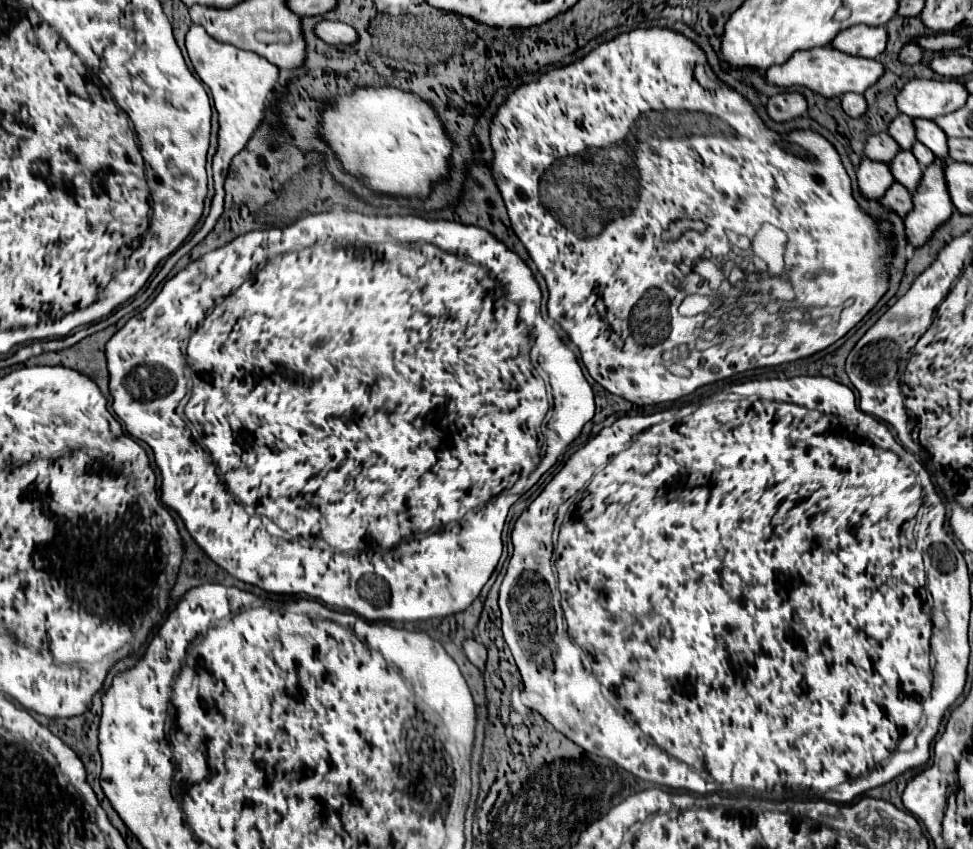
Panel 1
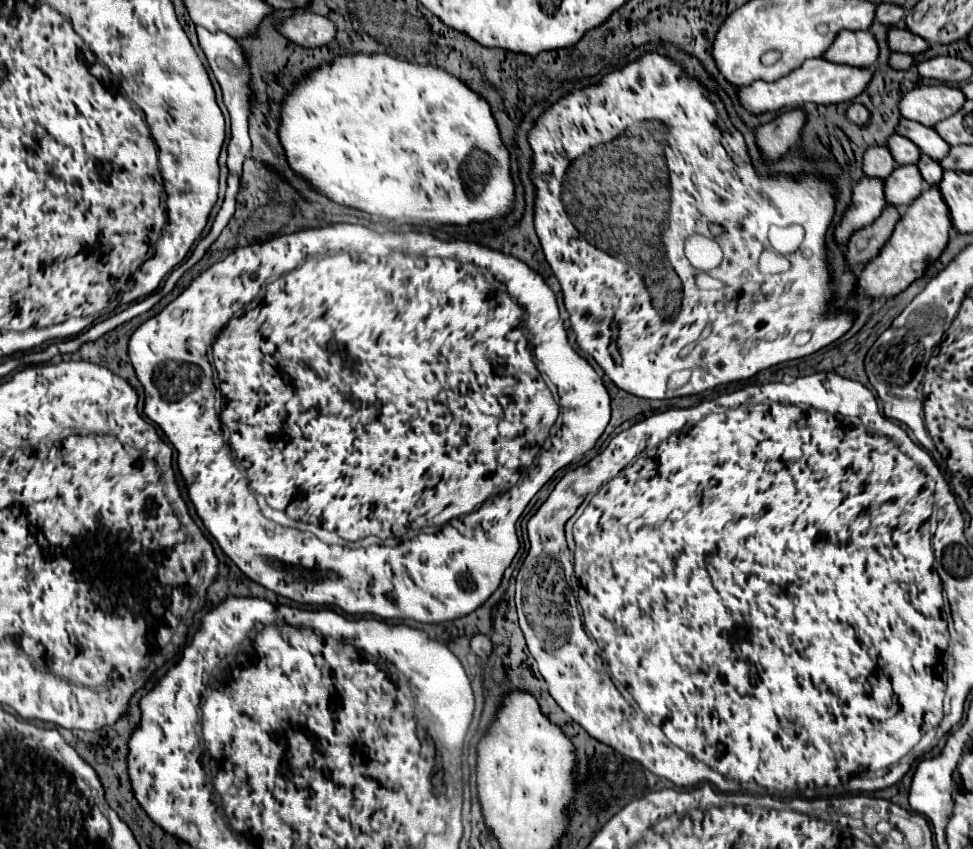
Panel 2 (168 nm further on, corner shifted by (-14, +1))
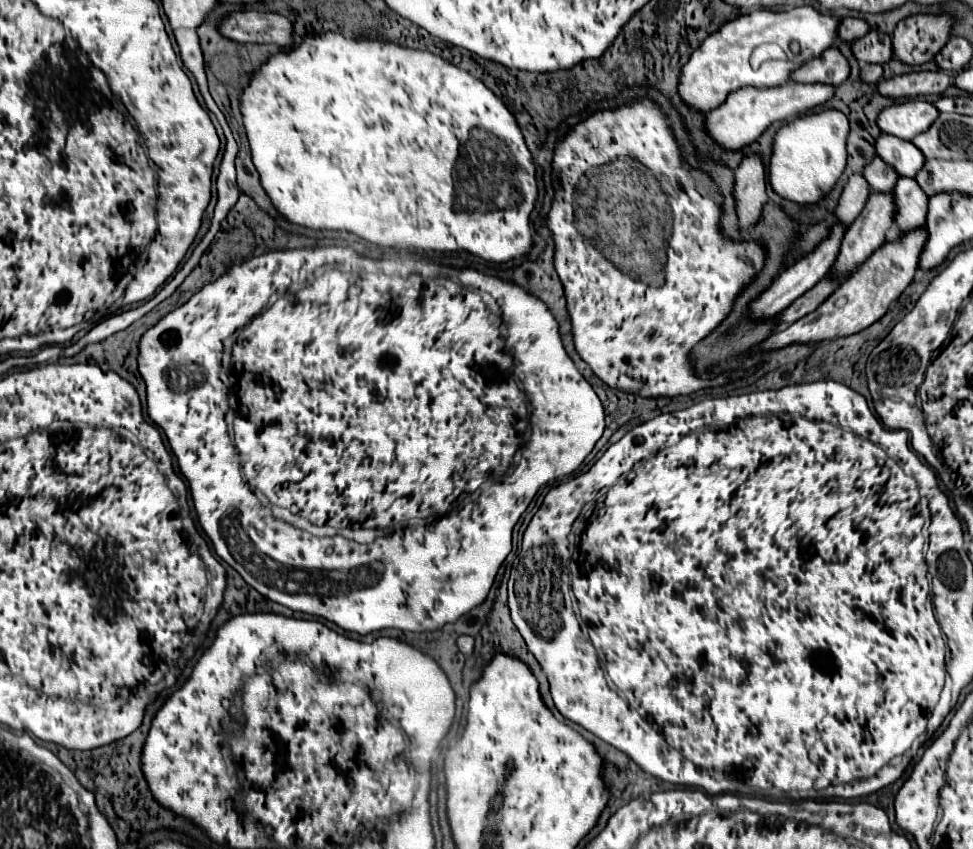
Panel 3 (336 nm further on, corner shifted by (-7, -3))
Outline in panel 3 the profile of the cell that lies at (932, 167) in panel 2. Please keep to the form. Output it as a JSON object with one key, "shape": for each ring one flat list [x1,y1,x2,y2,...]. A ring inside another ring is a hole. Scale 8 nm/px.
{"shape":[[901,177,893,187,893,203,895,215,893,223,897,227,897,235,905,235,907,231,921,229,925,225,927,215,927,195,917,187,915,179]]}

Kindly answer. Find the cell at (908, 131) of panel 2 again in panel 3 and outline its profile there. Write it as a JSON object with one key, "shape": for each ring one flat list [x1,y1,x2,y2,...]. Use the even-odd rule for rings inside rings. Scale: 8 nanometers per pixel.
{"shape":[[879,135,875,141,875,153,883,163,897,171,897,177,915,177,925,163,925,157,913,143,893,135]]}

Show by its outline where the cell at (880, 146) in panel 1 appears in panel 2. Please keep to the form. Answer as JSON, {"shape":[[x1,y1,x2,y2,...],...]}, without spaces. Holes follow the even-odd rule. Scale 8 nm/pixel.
{"shape":[[886,145,882,147,868,147,864,153,864,173,868,177,882,177,886,179,896,167,896,161,892,159,892,153,888,151]]}

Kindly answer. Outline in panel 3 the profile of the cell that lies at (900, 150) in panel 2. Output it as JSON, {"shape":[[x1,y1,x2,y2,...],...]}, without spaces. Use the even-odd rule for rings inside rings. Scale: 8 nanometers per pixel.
{"shape":[[875,157,861,173,869,185,869,191,871,193,889,193,897,181,897,175,895,171,885,165,879,157]]}

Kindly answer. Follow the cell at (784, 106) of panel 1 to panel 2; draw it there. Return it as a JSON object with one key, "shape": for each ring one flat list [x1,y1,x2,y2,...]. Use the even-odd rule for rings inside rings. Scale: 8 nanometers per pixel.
{"shape":[[802,107,786,111,772,119,770,123,756,129,756,139,760,149,770,157,778,159,784,155,794,143,798,143,802,127,806,125,806,111]]}

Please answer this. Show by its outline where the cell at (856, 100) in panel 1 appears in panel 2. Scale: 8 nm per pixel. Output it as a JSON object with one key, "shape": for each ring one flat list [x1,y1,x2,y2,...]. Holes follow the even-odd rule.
{"shape":[[852,103,850,109,846,111,846,115,848,115,848,119,850,119,852,123,856,123,856,125,866,125,868,119,870,119,870,113,868,113,868,109,866,109,862,103]]}

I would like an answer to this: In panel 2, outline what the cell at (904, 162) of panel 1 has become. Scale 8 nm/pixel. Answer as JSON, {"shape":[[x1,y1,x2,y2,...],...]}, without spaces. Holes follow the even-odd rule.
{"shape":[[908,163,908,167,896,167,884,185,888,205,898,207,908,207,926,187,920,179,920,169,914,163]]}

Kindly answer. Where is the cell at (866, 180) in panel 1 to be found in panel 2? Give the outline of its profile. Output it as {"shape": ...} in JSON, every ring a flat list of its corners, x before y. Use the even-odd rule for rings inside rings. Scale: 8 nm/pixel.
{"shape":[[864,175,854,187,852,207,846,211,842,223,836,227,836,241,846,243,854,231,876,221,884,207,884,179,868,179,868,175]]}

